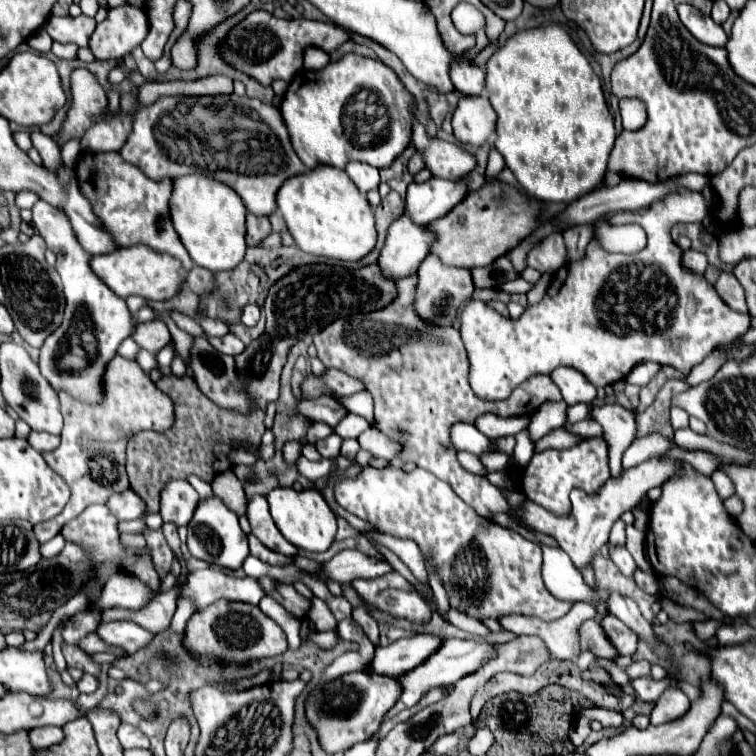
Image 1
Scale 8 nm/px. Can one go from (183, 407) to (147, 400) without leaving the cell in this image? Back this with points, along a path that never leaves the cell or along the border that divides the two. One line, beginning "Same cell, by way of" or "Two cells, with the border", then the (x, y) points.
Two cells, with the border (133, 437), (143, 431), (166, 431), (171, 428), (171, 423), (173, 423), (171, 414), (174, 405), (171, 405), (171, 400), (156, 388), (155, 383)

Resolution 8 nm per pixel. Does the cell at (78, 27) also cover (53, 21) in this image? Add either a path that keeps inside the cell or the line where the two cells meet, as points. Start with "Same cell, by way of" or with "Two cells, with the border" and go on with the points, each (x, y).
Same cell, by way of (66, 28)

